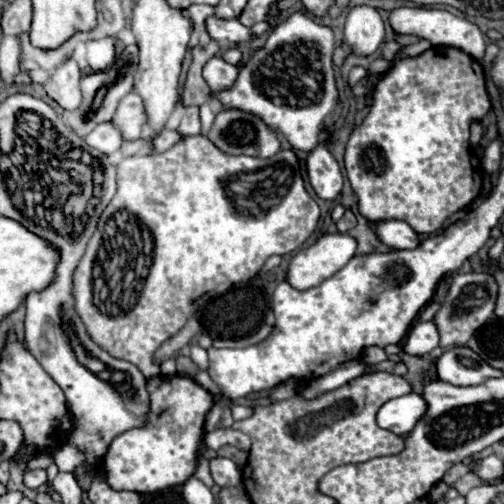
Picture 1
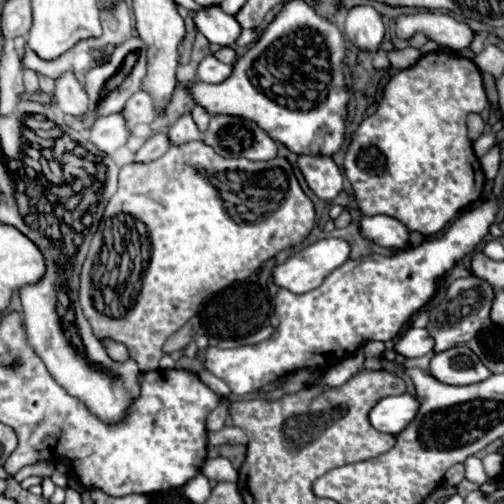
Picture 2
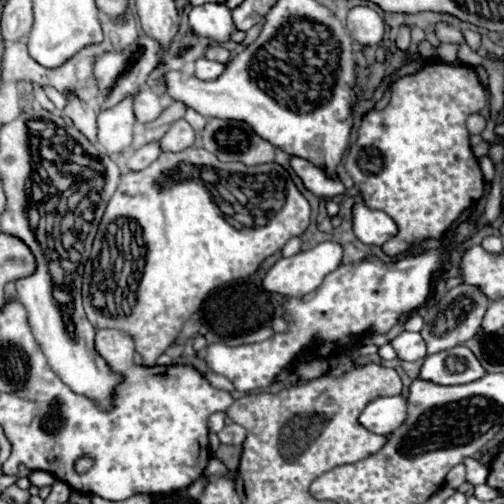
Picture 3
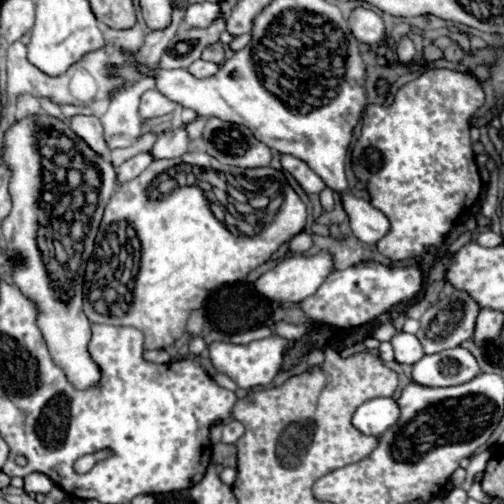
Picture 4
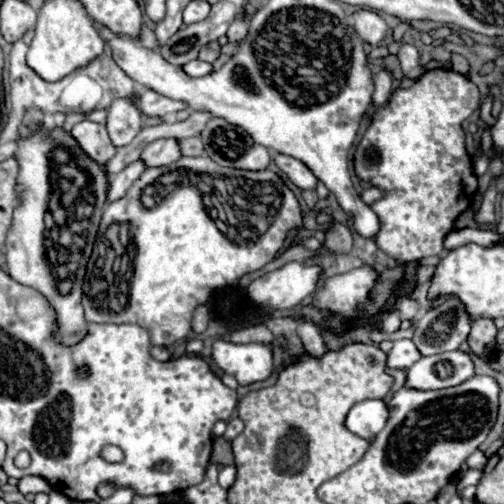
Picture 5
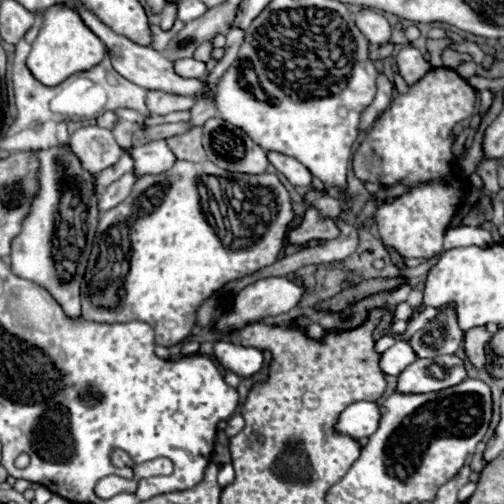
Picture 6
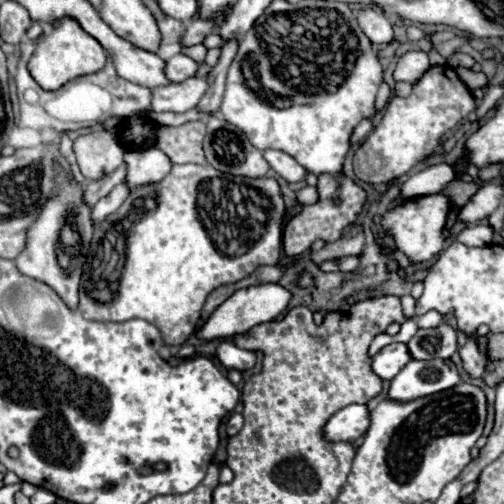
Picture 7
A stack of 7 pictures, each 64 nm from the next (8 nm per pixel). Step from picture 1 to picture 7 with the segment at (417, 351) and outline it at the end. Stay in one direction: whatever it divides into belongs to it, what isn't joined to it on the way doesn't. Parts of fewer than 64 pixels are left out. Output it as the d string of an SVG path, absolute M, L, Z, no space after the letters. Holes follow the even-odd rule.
M388 344L372 358L372 372L380 380L392 380L410 360L406 344Z

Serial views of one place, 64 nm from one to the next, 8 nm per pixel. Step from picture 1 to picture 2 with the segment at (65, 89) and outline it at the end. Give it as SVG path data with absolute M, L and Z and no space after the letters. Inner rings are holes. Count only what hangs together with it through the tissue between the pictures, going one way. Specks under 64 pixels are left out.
M62 76L60 80L56 80L56 98L58 108L64 114L76 118L84 118L88 114L88 96L74 76Z

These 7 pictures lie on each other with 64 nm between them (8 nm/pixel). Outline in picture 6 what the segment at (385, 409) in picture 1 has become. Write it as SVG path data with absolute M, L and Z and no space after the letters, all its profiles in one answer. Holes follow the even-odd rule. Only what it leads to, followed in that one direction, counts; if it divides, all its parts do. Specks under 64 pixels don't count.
M354 402L338 416L334 424L334 432L346 434L354 440L366 440L380 420L380 410L376 402Z

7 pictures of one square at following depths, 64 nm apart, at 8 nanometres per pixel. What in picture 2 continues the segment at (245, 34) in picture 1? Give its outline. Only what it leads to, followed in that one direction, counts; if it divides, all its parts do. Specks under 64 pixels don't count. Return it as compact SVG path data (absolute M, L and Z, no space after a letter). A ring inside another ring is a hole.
M208 6L194 12L194 24L200 34L218 46L230 46L242 30L236 18L226 14L220 6Z

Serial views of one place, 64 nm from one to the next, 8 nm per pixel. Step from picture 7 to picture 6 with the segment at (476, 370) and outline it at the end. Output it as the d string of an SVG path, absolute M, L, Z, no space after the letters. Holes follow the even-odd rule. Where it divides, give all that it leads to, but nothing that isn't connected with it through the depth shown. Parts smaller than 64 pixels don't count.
M472 328L472 332L466 332L464 336L464 352L466 352L466 360L476 368L482 370L486 364L486 354L484 354L484 346L490 340L490 334L484 328Z

